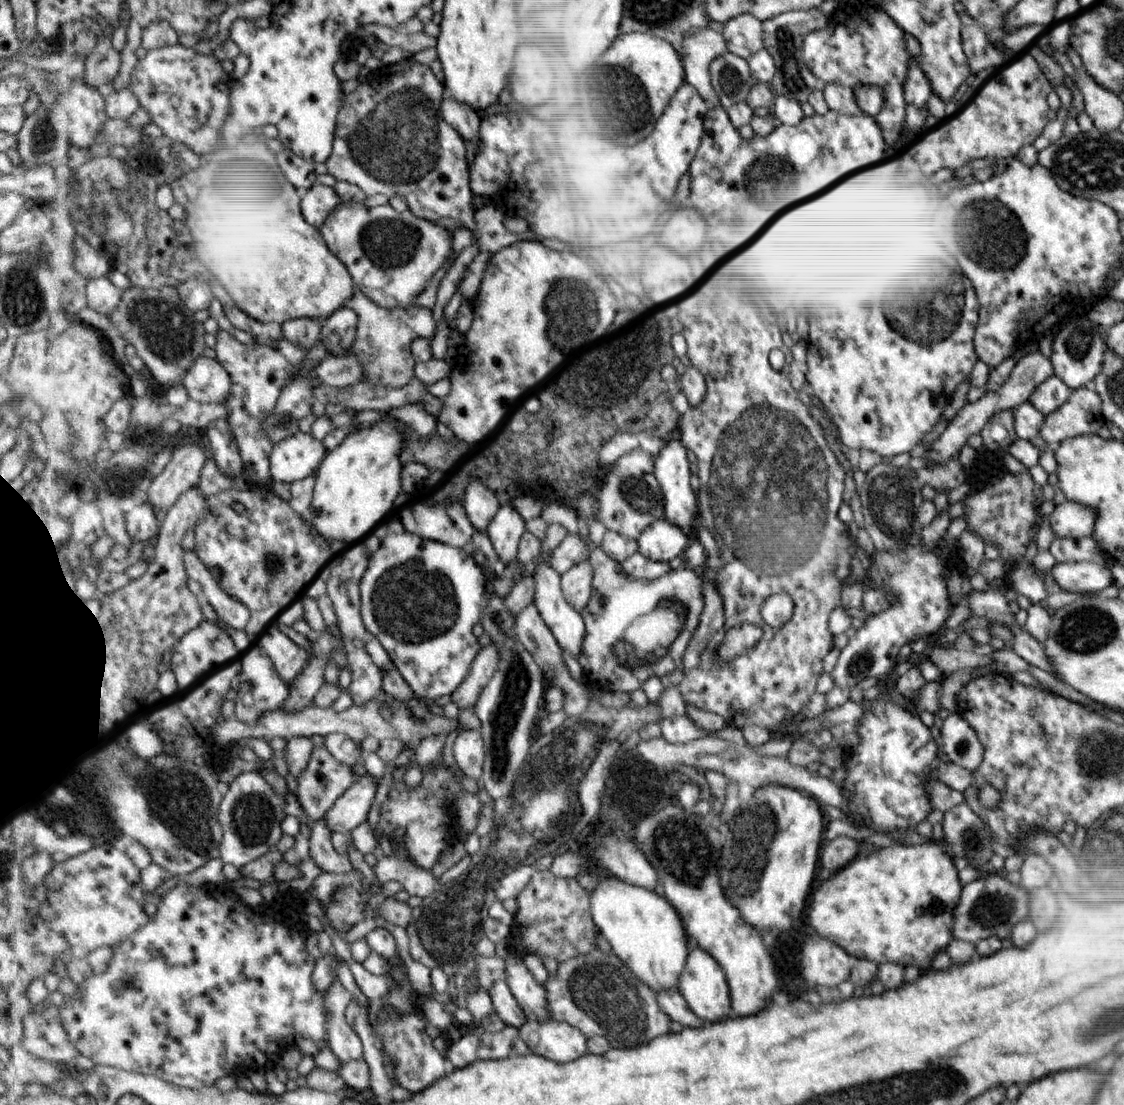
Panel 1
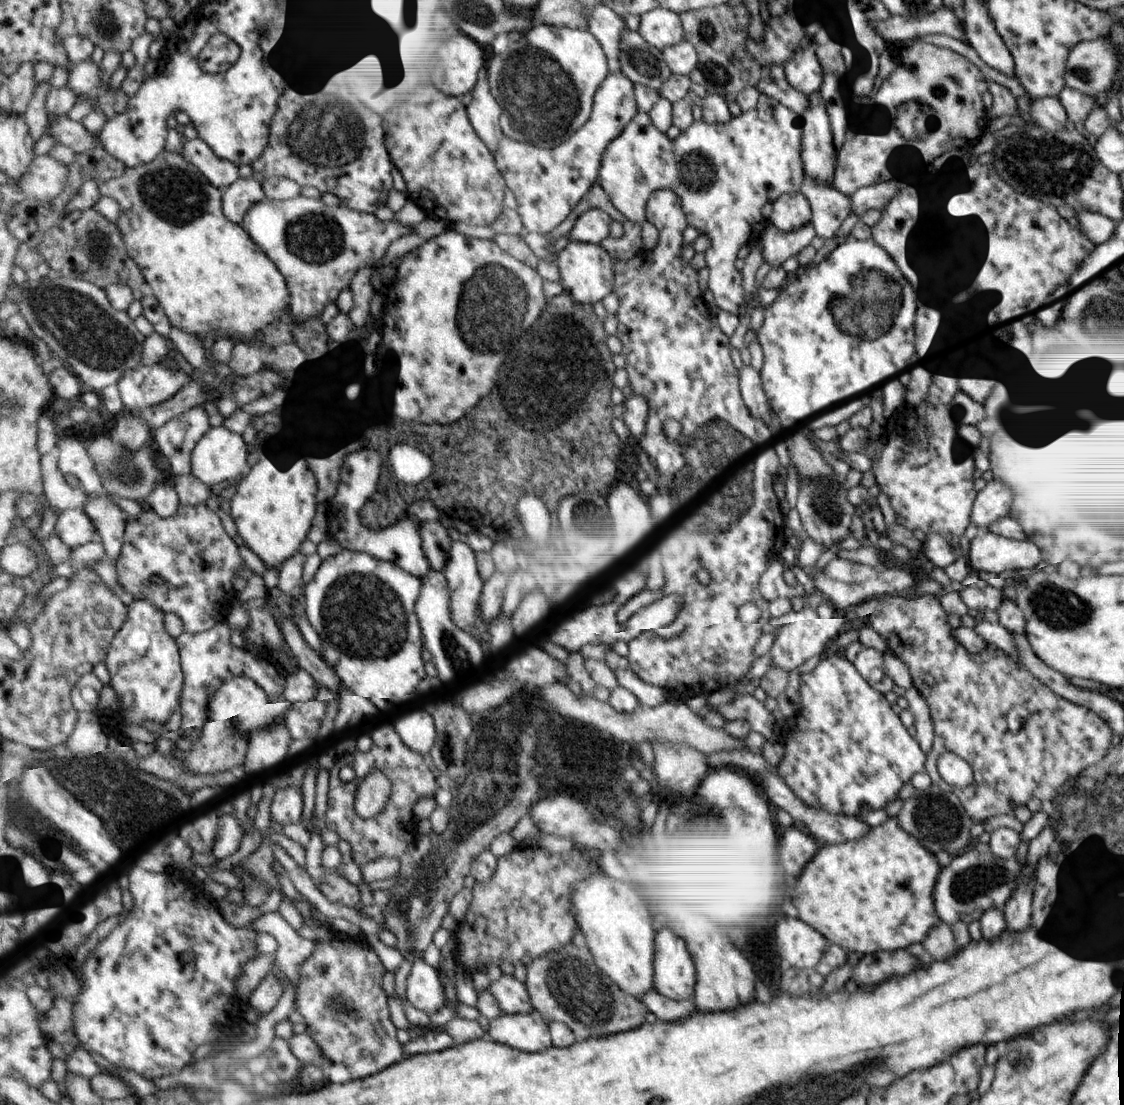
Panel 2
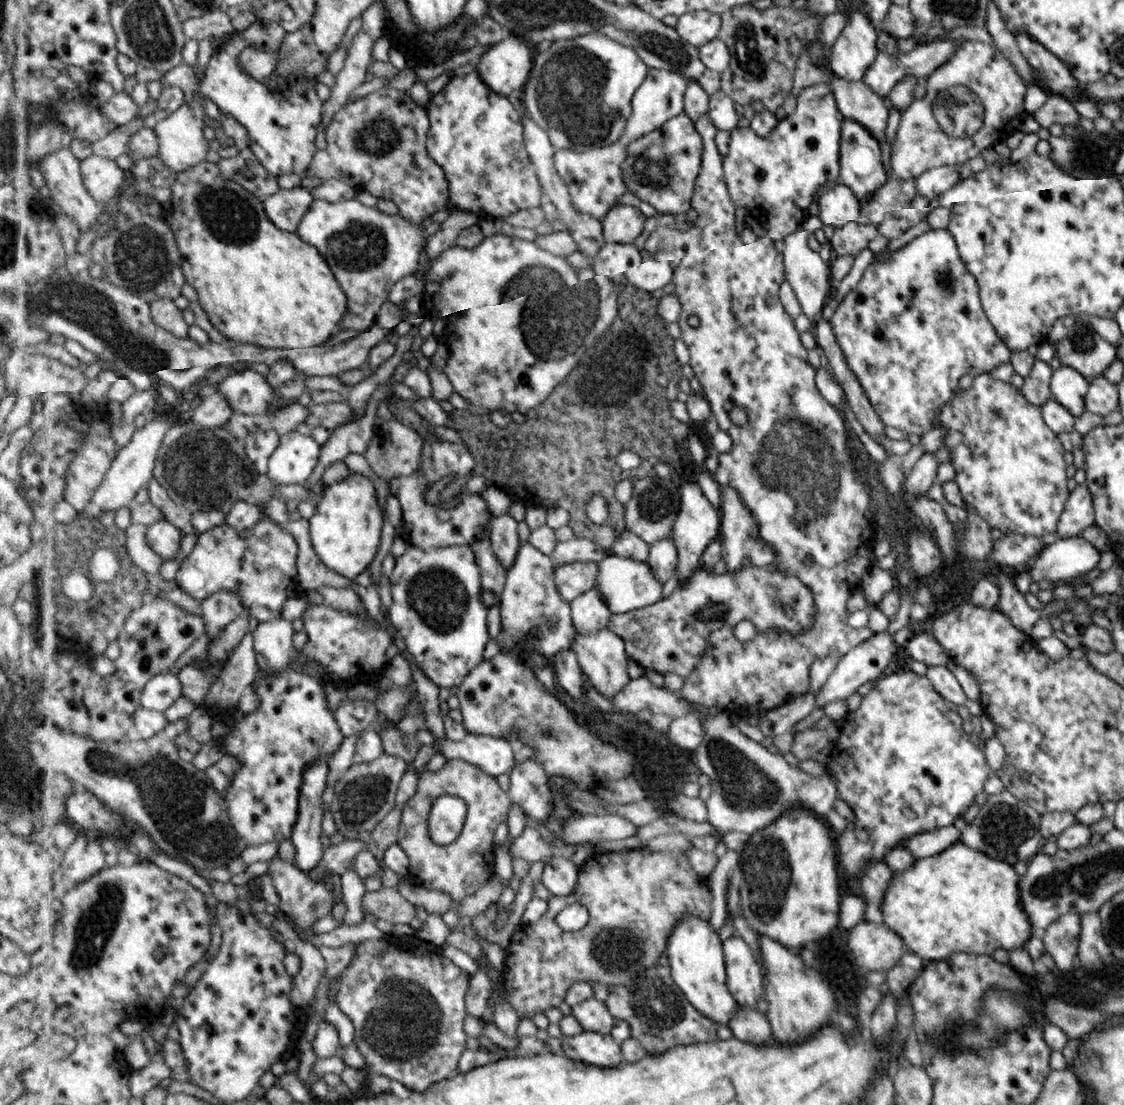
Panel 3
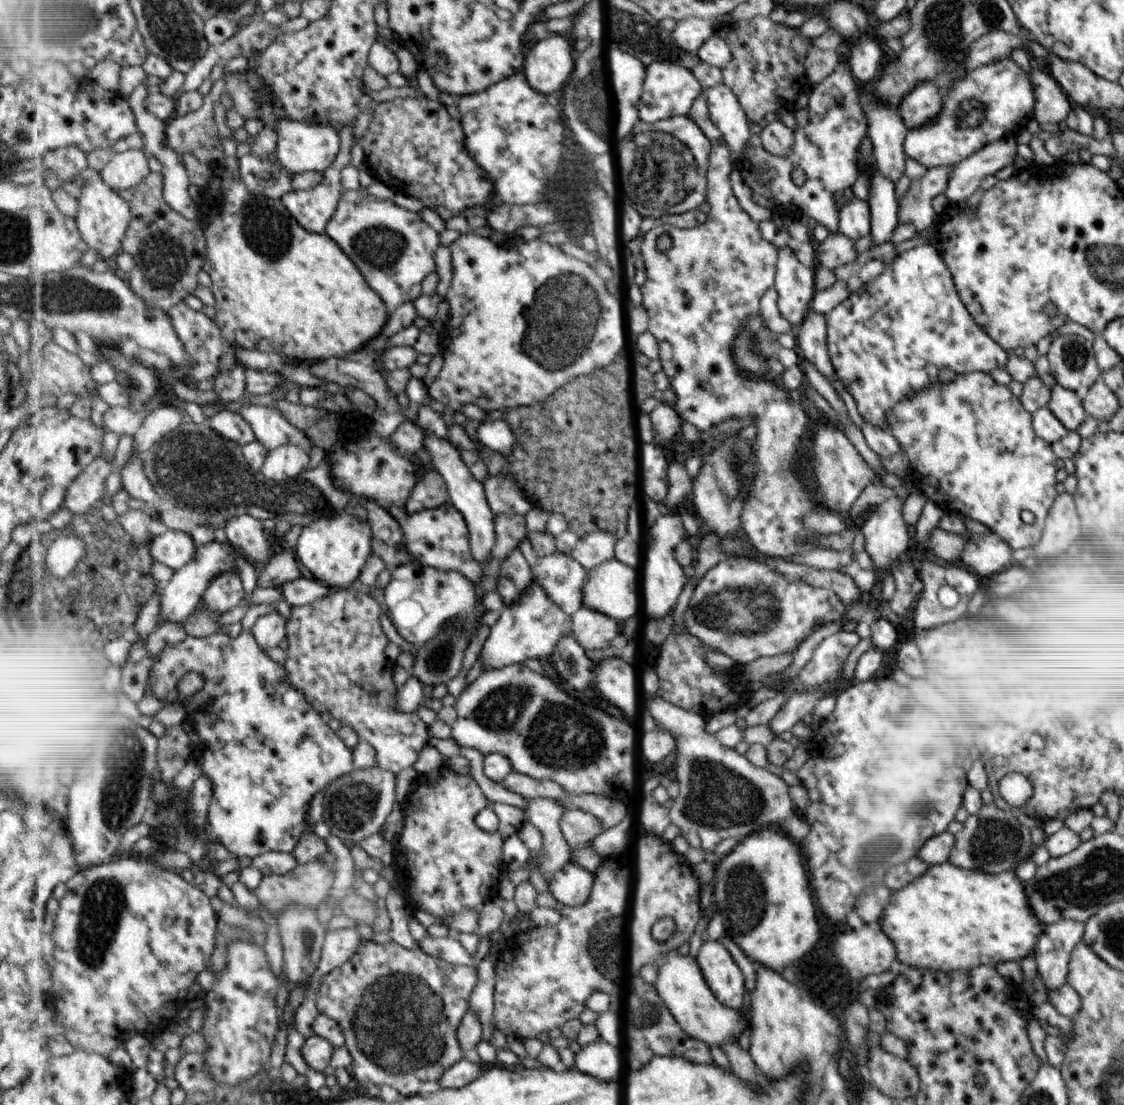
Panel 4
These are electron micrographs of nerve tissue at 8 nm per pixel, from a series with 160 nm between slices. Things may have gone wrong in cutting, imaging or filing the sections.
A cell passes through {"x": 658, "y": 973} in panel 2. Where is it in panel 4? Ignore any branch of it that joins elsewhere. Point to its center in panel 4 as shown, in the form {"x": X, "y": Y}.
{"x": 722, "y": 976}

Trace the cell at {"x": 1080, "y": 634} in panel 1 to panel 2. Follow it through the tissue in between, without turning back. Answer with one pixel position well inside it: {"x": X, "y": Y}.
{"x": 1120, "y": 630}

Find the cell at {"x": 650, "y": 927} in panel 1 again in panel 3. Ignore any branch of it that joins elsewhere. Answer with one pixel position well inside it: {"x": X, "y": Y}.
{"x": 695, "y": 952}

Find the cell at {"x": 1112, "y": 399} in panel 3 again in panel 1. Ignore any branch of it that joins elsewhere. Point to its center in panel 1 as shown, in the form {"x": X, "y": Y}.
{"x": 1082, "y": 416}

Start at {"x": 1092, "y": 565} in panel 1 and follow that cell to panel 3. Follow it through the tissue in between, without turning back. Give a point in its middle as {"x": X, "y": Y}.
{"x": 1066, "y": 559}

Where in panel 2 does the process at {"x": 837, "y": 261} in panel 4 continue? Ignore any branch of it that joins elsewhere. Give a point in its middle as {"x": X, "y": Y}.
{"x": 777, "y": 245}

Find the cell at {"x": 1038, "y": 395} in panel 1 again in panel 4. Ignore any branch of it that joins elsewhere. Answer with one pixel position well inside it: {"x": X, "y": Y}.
{"x": 1064, "y": 403}

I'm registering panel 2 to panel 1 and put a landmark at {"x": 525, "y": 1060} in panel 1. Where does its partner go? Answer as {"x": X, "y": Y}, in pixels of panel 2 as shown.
{"x": 488, "y": 1045}

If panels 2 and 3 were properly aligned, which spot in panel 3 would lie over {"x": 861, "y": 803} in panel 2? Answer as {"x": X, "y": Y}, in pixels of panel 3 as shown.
{"x": 924, "y": 807}

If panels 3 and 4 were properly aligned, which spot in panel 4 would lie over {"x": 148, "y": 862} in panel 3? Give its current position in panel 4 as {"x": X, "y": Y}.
{"x": 139, "y": 865}

